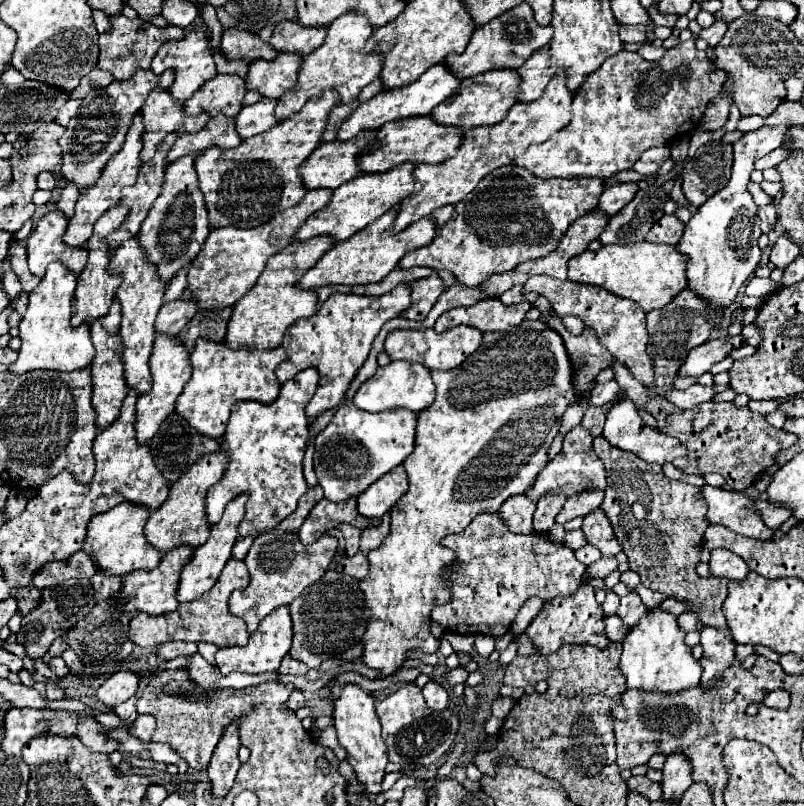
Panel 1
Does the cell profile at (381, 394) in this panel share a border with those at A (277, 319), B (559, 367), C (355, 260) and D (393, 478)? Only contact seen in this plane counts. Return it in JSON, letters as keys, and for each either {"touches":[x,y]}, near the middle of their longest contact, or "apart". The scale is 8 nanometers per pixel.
{"A":"apart","B":{"touches":[435,394]},"C":"apart","D":"apart"}

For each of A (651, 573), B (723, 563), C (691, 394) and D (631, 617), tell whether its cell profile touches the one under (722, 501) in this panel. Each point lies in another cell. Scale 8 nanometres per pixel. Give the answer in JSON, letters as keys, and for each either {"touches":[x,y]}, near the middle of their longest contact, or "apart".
{"A":{"touches":[704,506]},"B":"apart","C":"apart","D":"apart"}

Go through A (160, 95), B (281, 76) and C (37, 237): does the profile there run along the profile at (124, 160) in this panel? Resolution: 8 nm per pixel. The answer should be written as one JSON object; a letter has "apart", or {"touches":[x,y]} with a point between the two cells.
{"A":{"touches":[142,136]},"B":"apart","C":{"touches":[67,243]}}

